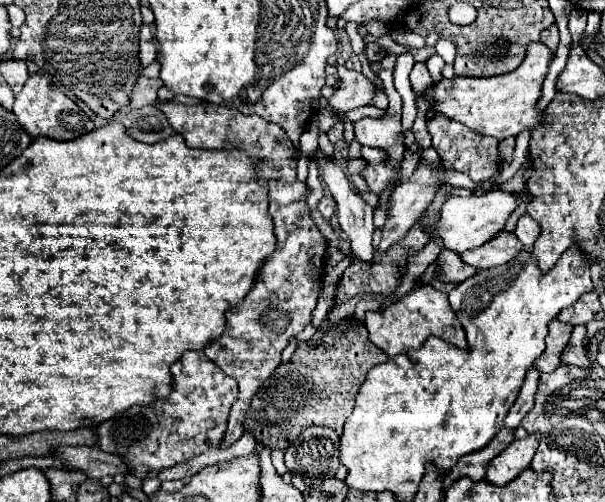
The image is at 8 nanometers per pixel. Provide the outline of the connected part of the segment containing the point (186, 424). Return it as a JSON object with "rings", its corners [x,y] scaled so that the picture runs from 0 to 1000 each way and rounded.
{"rings":[[[306,701],[293,725],[296,725],[296,733],[283,733],[286,737],[286,781],[279,793],[256,797],[246,809],[213,813],[210,821],[164,845],[164,853],[160,853],[164,857],[160,888],[170,892],[174,900],[190,900],[190,904],[203,908],[203,916],[210,916],[210,924],[217,924],[217,944],[226,952],[240,952],[243,940],[253,940],[253,936],[263,940],[263,936],[283,932],[296,920],[309,920],[319,908],[329,908],[345,892],[359,892],[369,876],[379,817],[395,785],[388,757],[372,749],[362,729],[349,725],[349,717],[342,717],[342,709],[336,701]]]}

